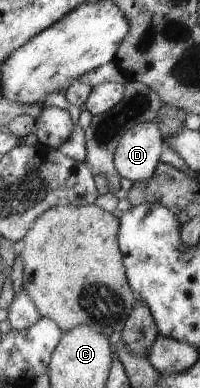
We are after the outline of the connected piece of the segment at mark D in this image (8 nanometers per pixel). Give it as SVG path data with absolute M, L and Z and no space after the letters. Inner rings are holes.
M147 121L128 129L114 152L114 165L123 178L133 182L149 180L158 168L163 152L163 139L159 127Z

